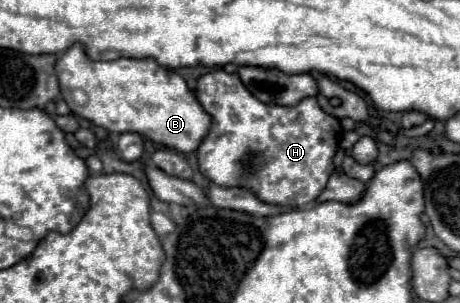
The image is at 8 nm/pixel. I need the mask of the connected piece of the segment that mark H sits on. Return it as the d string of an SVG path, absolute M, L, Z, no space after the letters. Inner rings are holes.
M213 70L197 80L195 96L203 110L211 116L211 128L197 150L199 170L219 186L241 186L251 190L261 202L279 206L283 210L293 210L307 206L319 198L331 172L333 156L339 146L343 128L339 120L327 114L315 98L303 98L297 106L271 106L253 98L243 86L237 74L227 74L225 70Z

